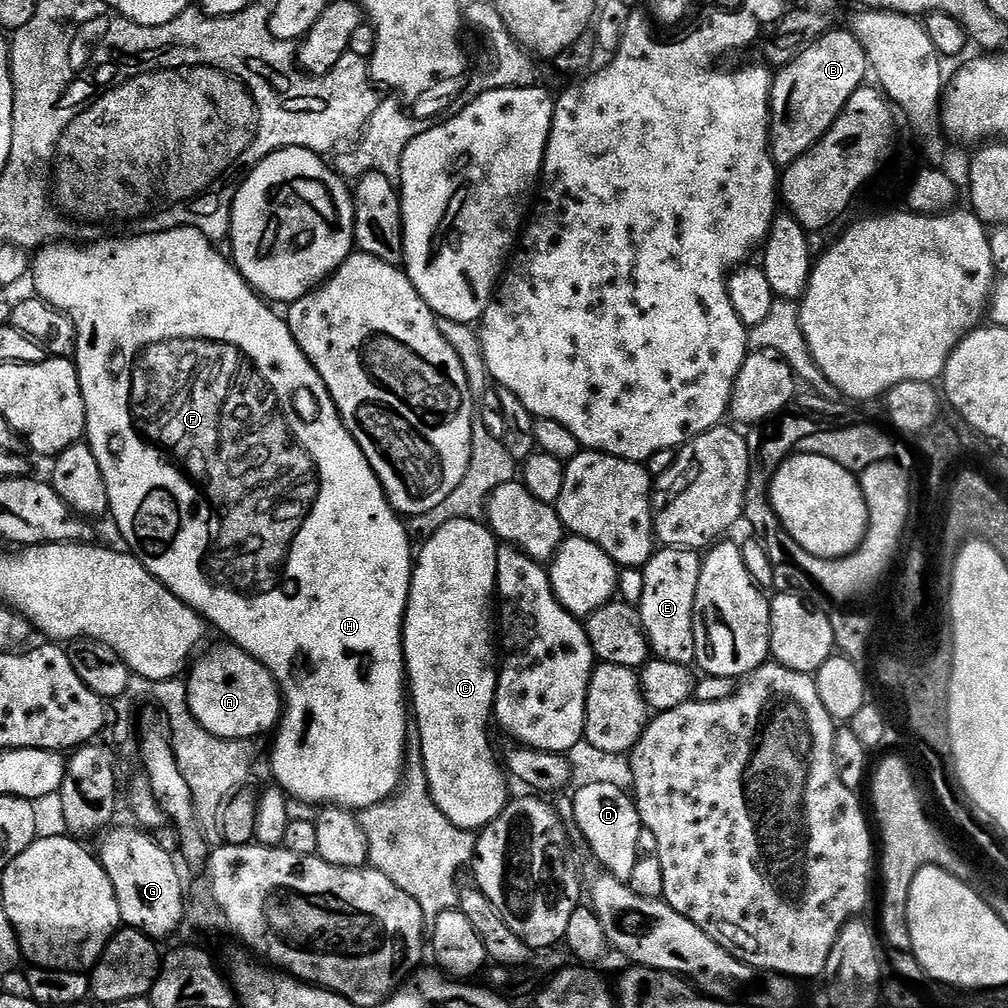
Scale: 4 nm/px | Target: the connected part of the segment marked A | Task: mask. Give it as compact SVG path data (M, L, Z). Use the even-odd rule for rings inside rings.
M224 646L208 652L186 676L188 705L194 718L210 734L223 740L252 740L263 732L271 733L282 715L280 687L272 672L241 648Z

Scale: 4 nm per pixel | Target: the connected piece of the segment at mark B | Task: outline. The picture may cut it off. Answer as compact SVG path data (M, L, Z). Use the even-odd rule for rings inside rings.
M829 30L812 43L801 47L792 57L793 60L781 72L775 73L772 82L770 151L773 162L780 170L790 167L795 160L802 158L802 154L806 154L828 133L830 126L834 126L834 122L842 114L846 102L850 102L850 98L859 88L865 87L867 80L864 79L869 79L870 76L866 50L852 30Z

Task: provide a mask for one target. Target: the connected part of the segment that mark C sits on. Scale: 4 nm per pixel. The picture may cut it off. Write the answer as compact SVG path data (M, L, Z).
M452 520L446 522L438 531L432 535L429 535L427 539L423 542L424 549L419 549L418 555L414 560L414 567L412 570L412 585L408 591L408 609L404 611L404 667L406 669L406 684L410 689L410 708L416 711L416 724L414 720L414 728L420 731L420 737L418 737L418 743L420 749L422 750L422 758L424 759L424 773L428 779L428 791L432 794L432 801L438 806L438 810L442 810L442 814L446 814L446 818L450 818L450 822L454 822L454 826L459 828L467 828L469 830L482 830L490 822L494 822L494 818L498 818L498 814L502 814L502 810L507 806L510 793L508 793L509 781L506 779L505 769L502 767L501 761L492 753L492 744L488 741L488 720L493 719L494 709L496 706L496 677L498 675L498 648L494 643L494 597L497 595L496 591L496 554L498 551L498 541L495 536L492 535L491 528L488 527L487 523L481 522L479 520Z

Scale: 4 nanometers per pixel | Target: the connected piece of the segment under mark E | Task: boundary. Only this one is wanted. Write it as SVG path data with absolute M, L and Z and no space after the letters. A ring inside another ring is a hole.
M664 546L653 551L647 564L643 565L644 585L638 611L648 647L655 659L685 666L691 665L696 659L692 615L701 559L701 553L691 548Z

